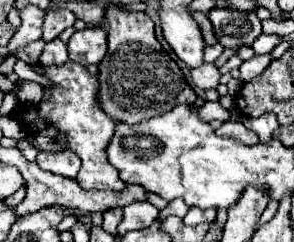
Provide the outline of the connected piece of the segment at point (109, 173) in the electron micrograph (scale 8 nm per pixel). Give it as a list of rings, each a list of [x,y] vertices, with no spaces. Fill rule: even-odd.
[[[71,60],[65,62],[63,66],[49,66],[49,68],[43,66],[43,76],[47,80],[51,80],[53,86],[43,86],[43,100],[39,104],[21,106],[21,110],[25,110],[25,114],[17,114],[19,116],[17,120],[23,122],[23,128],[25,130],[29,128],[31,134],[39,134],[39,132],[43,132],[47,128],[55,128],[57,134],[65,138],[67,150],[75,152],[83,160],[83,166],[81,166],[77,178],[75,178],[81,188],[85,188],[85,190],[123,190],[125,182],[121,182],[117,170],[109,164],[107,152],[105,152],[105,148],[107,148],[107,144],[109,144],[109,140],[113,136],[115,122],[103,112],[103,108],[99,108],[99,100],[97,100],[99,82],[97,82],[97,76],[91,76],[85,66],[79,66],[77,62],[71,62]]]

